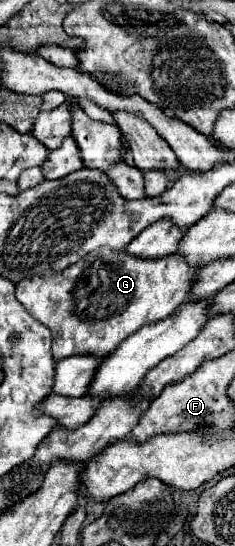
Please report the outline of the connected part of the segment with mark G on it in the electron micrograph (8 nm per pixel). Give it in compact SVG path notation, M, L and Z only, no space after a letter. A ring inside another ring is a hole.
M97 249L83 261L77 261L63 273L49 273L43 277L25 279L17 285L17 301L39 321L45 325L53 335L53 359L61 361L65 357L73 355L93 355L97 359L111 353L125 337L133 335L137 329L145 325L153 325L157 321L163 321L169 317L187 297L187 291L191 283L195 281L195 271L179 257L169 255L163 259L135 259L121 251L111 249Z

